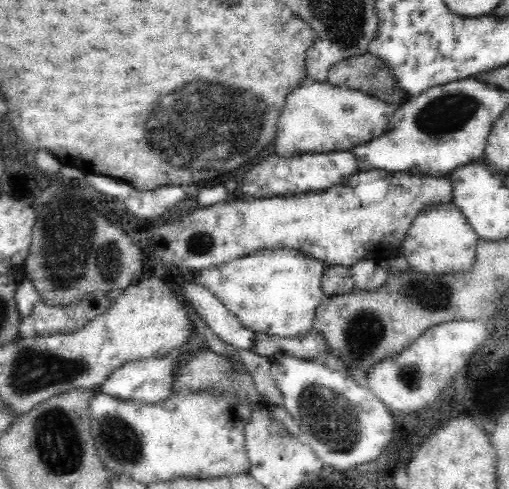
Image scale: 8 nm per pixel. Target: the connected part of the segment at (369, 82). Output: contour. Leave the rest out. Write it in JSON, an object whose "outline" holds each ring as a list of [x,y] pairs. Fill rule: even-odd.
{"outline":[[[368,53],[351,56],[346,60],[337,62],[328,72],[326,82],[339,87],[364,91],[366,94],[379,98],[387,103],[401,103],[406,95],[404,89],[396,86],[396,77],[388,65],[380,58]]]}

